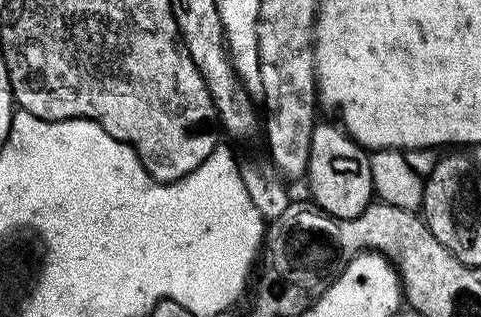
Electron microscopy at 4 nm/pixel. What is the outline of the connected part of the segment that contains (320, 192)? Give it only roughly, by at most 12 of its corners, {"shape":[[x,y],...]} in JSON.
{"shape":[[316,125],[306,181],[340,220],[373,201],[369,154],[338,125]]}

